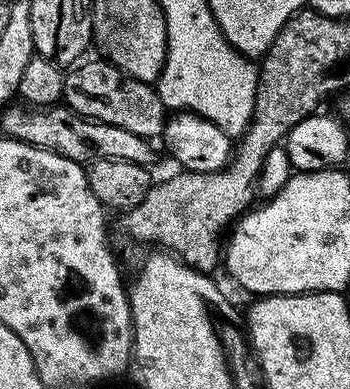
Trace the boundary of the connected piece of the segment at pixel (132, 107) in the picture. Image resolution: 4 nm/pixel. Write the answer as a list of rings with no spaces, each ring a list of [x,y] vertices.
[[[105,58],[97,59],[87,59],[85,62],[71,67],[65,73],[62,82],[65,107],[71,108],[73,112],[78,113],[79,116],[86,117],[87,120],[99,120],[108,126],[120,126],[120,130],[132,130],[132,134],[137,136],[149,138],[154,135],[161,135],[168,119],[168,109],[163,104],[157,87],[153,83],[138,81],[136,78],[130,77],[128,73],[122,72],[121,69]]]

